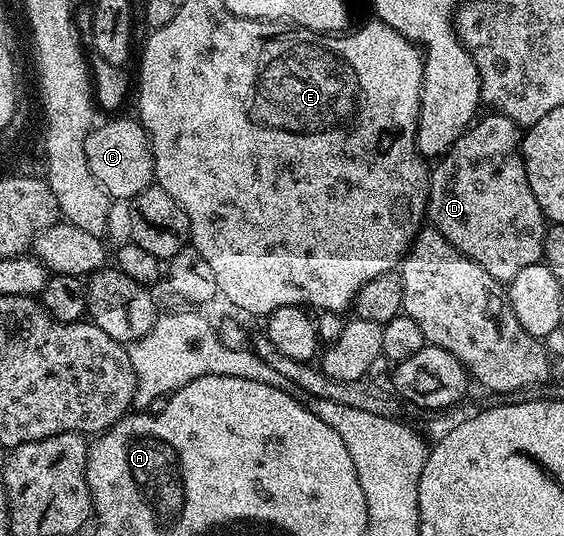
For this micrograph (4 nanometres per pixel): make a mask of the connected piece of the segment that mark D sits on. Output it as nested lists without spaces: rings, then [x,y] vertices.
[[[499,114],[481,115],[435,161],[428,182],[428,210],[426,220],[452,243],[466,258],[478,262],[490,278],[507,282],[514,279],[518,270],[541,263],[544,259],[544,233],[546,217],[530,190],[522,151],[522,129],[510,118]]]

